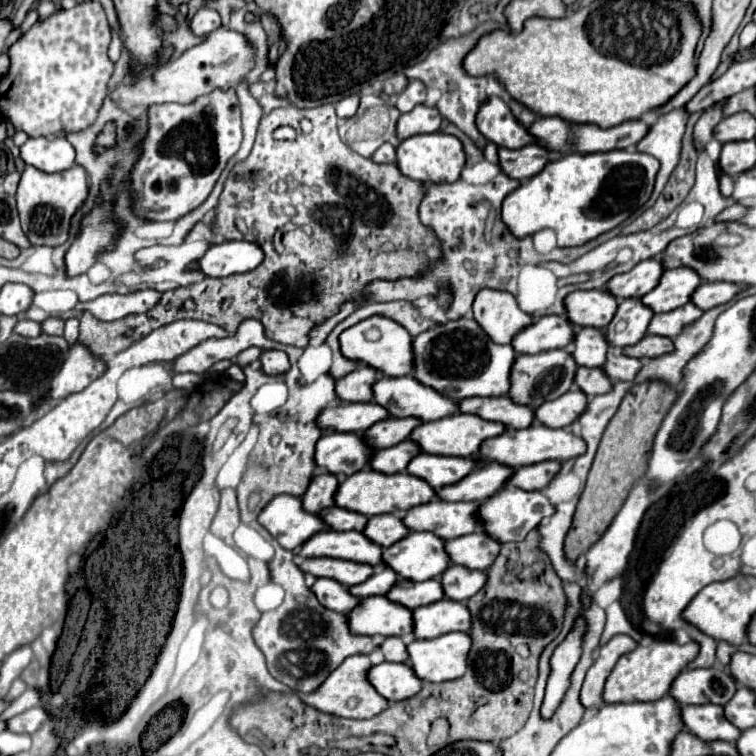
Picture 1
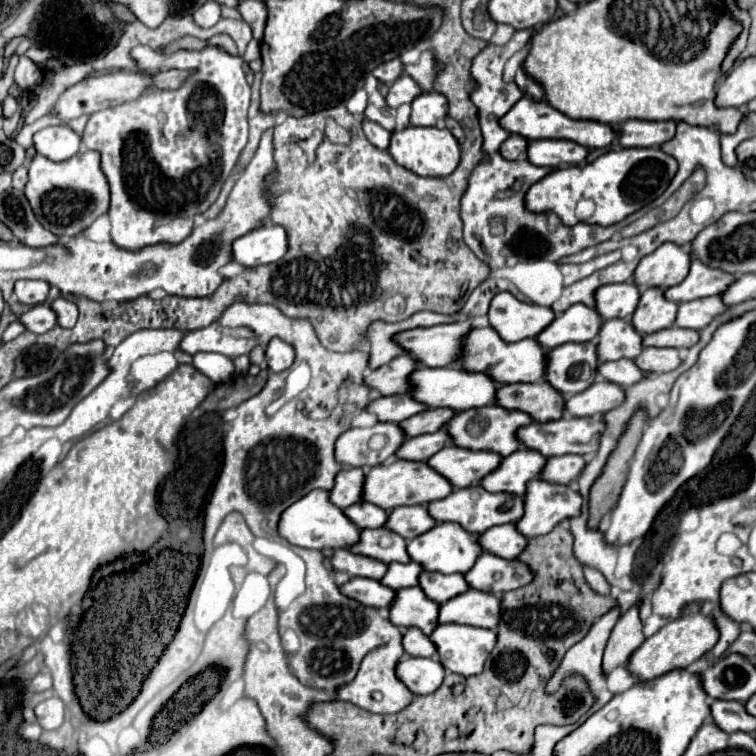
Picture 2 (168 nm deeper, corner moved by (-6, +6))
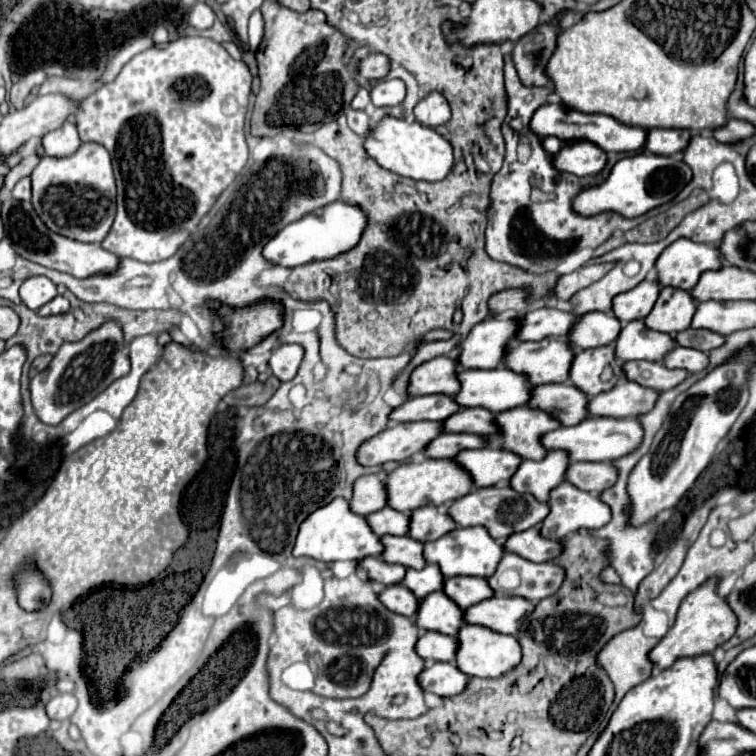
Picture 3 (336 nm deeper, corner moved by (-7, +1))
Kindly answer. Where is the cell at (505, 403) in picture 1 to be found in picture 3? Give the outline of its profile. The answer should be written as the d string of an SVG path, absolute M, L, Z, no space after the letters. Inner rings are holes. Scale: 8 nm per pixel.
M550 383L532 389L530 407L554 413L562 411L562 425L578 425L588 415L588 397L572 383Z

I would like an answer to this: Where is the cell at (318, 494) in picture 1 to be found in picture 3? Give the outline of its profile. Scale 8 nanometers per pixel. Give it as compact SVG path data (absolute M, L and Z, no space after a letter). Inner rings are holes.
M364 475L354 483L354 495L350 501L350 509L358 515L370 515L388 505L388 493L384 489L384 481L376 475Z

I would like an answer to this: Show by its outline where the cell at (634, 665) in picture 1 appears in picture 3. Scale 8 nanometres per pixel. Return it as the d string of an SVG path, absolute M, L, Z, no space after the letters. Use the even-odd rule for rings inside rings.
M710 577L704 585L700 585L692 593L688 593L686 599L680 603L676 623L670 627L666 637L662 637L660 643L650 653L650 659L654 661L656 667L666 669L678 657L696 657L702 653L712 653L718 645L726 643L736 633L738 619L736 619L734 611L730 609L728 601L718 595L716 585L718 585L718 579Z

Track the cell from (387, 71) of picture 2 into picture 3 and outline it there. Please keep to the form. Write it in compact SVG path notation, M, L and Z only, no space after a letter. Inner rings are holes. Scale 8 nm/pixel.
M370 53L370 55L366 55L360 61L358 69L360 69L362 77L366 77L370 81L378 81L378 79L386 77L386 73L390 69L388 65L390 65L390 61L388 61L386 55L382 55L382 53Z

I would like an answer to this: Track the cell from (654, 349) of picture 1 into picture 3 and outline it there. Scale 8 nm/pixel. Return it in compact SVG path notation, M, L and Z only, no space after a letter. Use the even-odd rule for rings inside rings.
M686 329L676 333L676 341L682 347L692 347L698 351L712 351L720 345L724 345L724 335L720 333L712 333L710 329Z

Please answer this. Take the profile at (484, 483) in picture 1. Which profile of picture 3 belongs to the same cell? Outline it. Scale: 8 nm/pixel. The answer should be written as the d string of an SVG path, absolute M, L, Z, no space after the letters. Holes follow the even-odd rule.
M550 451L548 457L542 461L524 459L510 485L518 493L532 493L538 501L546 503L548 493L566 479L568 465L568 451Z

